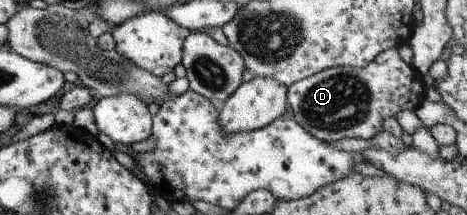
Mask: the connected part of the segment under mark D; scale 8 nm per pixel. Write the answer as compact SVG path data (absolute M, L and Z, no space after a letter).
M397 47L381 51L364 67L336 66L292 83L286 90L286 101L292 109L293 120L308 135L323 142L342 137L371 140L382 133L379 125L400 110L415 110L424 101L427 88L422 76L398 55Z

